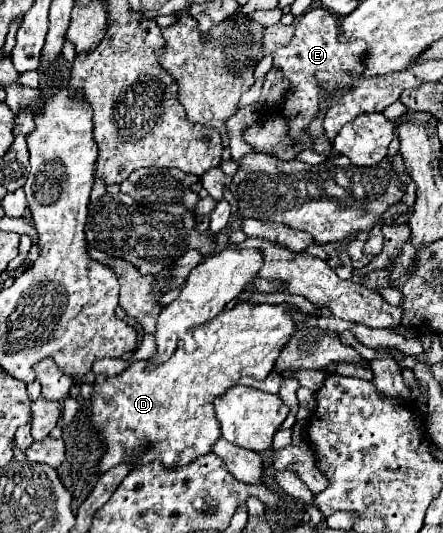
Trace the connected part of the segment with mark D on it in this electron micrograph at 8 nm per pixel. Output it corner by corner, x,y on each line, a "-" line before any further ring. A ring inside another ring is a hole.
239,301
231,311
221,311
209,323
191,329
191,335
197,343
197,349
193,353
187,353
183,341
179,341
179,347
173,353
173,357
161,365
155,365
151,361
137,361
119,375
113,377
97,375
93,383
93,395
91,395
93,397
91,423
99,431
99,437
105,441
105,455
99,463
99,473
109,471
111,467
115,467
115,463
121,463
135,455
139,455
137,465
159,459
165,467
181,467
209,453
211,443
215,443
221,437
219,423
213,411
215,397
221,397
243,375
251,375
261,381
273,371
273,365
281,349
299,329
291,313
293,307
295,305
291,303
269,305
269,303
255,303
255,301

